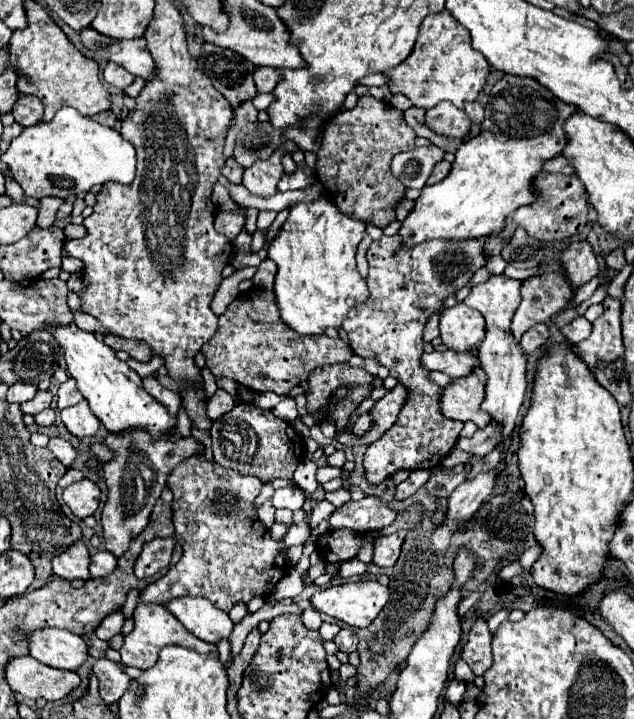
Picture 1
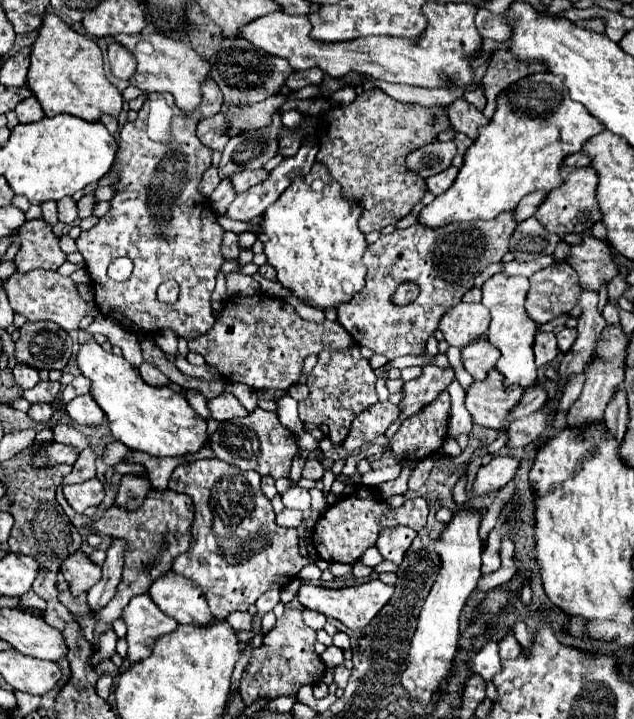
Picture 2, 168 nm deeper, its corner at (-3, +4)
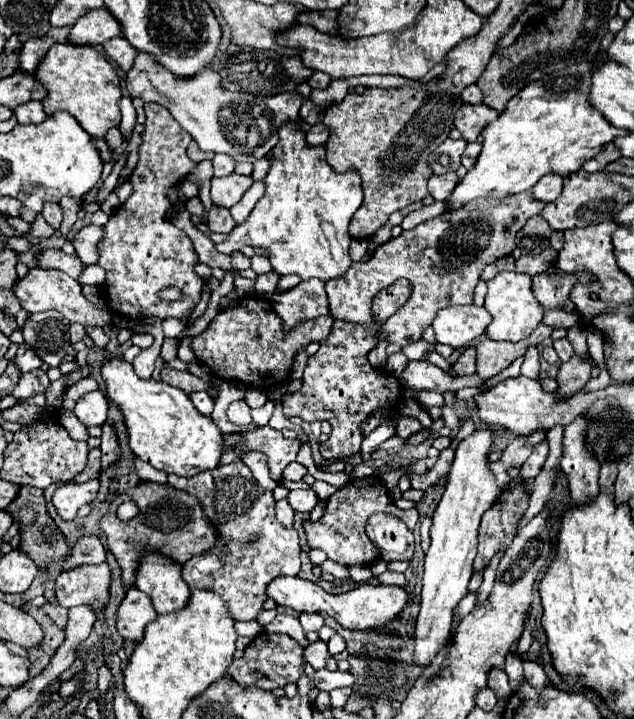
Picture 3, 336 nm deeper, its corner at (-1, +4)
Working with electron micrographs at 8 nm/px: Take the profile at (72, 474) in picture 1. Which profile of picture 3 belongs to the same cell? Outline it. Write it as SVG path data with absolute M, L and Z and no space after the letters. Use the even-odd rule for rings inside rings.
M91 449L89 451L89 461L87 461L85 469L73 481L75 483L85 483L85 481L97 479L99 477L99 471L101 471L101 451L99 449Z

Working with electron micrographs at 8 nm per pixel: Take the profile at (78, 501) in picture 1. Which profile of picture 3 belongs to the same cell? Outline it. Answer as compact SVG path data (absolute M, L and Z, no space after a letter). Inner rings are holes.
M99 479L87 481L87 483L63 483L53 493L53 505L57 507L59 515L63 519L75 519L81 505L91 503L97 497L99 491Z

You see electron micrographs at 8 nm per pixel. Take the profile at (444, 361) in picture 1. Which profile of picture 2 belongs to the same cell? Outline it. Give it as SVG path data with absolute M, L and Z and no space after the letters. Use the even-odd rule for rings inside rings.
M485 337L463 347L463 365L475 381L485 379L487 373L495 367L499 357L501 357L499 349L493 347Z

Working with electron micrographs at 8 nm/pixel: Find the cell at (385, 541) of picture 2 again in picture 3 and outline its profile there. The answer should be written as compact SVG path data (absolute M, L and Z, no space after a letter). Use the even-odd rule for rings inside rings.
M377 513L367 523L367 535L385 561L409 561L413 557L413 533L407 525L387 513Z

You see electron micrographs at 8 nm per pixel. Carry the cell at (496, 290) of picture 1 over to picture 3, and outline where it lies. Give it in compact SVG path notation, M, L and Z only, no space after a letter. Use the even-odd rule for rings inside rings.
M501 271L493 279L489 279L487 285L489 291L485 297L485 309L493 315L493 321L487 327L489 339L511 341L511 343L519 343L527 339L543 319L543 309L531 293L531 277L513 271Z

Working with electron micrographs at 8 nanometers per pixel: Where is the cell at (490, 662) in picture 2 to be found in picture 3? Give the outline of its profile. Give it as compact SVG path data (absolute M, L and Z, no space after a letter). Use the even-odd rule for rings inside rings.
M493 667L493 671L489 671L487 685L495 691L495 695L497 695L499 701L507 701L507 699L509 699L509 695L511 695L511 687L509 687L507 673L505 673L503 669Z

